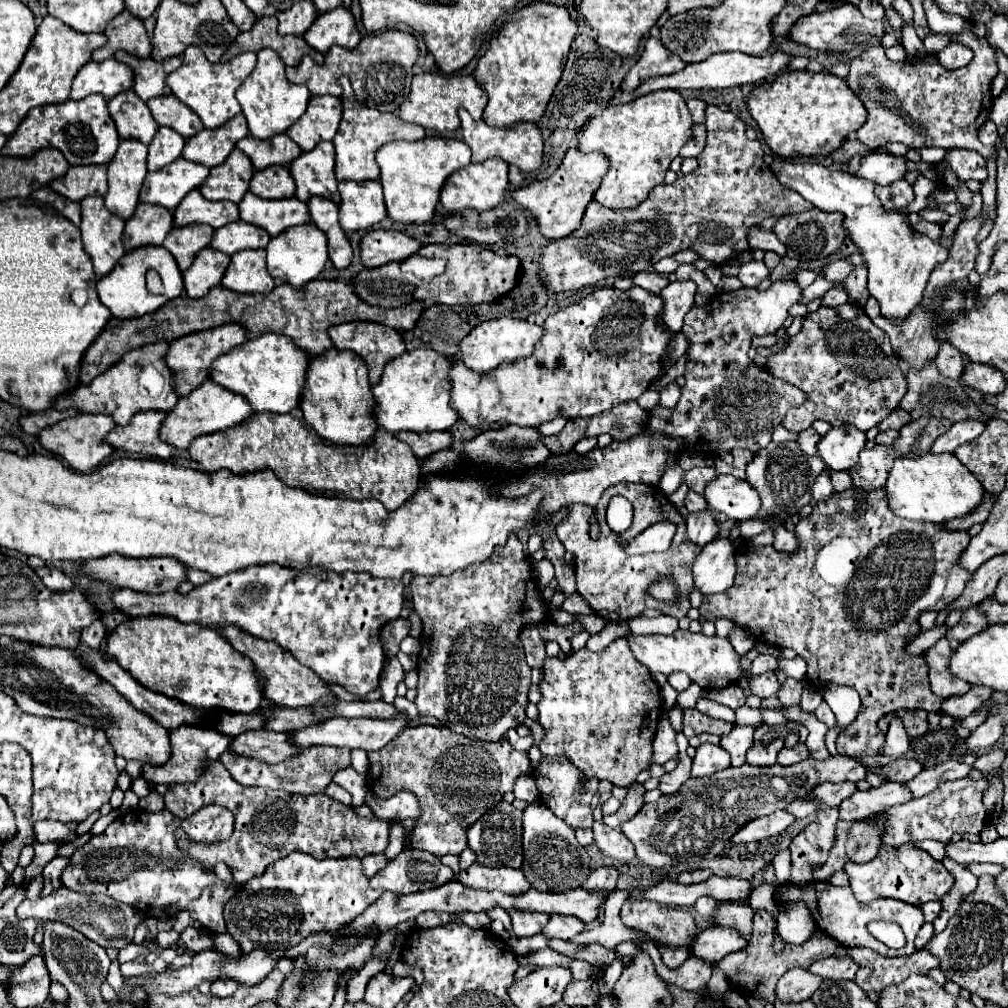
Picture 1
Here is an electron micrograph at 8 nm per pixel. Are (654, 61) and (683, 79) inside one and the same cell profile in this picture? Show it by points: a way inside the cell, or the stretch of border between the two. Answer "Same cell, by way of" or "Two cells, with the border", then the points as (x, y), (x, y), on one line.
Two cells, with the border (621, 91), (635, 90), (648, 78), (675, 74), (683, 70), (687, 64)

